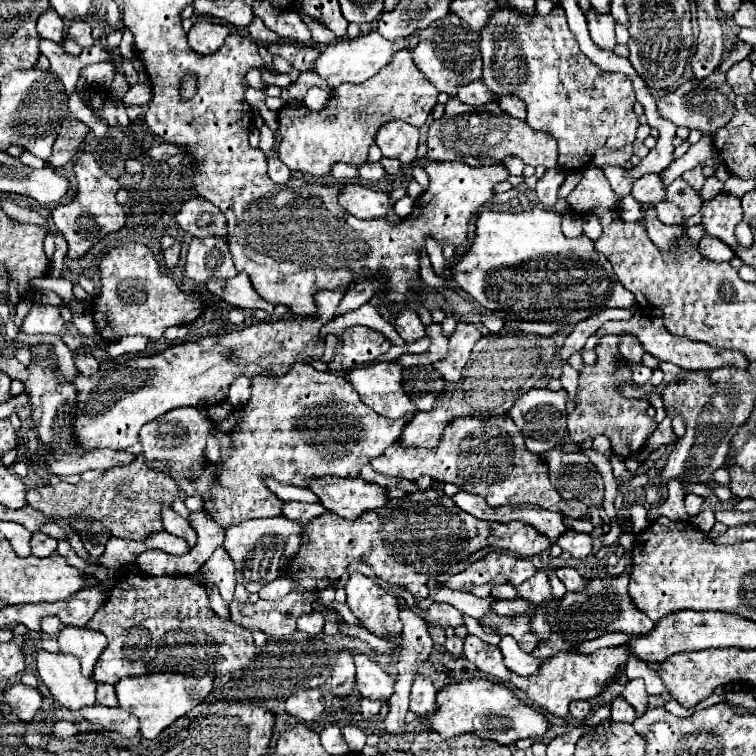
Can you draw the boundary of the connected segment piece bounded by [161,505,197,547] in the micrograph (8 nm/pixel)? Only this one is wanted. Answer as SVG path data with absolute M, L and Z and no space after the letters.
M165 505L165 507L161 509L161 521L163 521L163 529L165 529L167 533L181 537L181 539L185 539L191 547L195 547L195 543L197 543L197 533L195 533L193 527L191 527L179 513L175 513L169 505Z

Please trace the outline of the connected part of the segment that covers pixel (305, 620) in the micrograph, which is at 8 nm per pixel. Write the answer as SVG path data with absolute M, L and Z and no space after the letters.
M311 611L311 613L299 617L297 629L299 631L305 631L309 635L319 635L319 633L323 633L323 623L325 623L323 615L319 611Z

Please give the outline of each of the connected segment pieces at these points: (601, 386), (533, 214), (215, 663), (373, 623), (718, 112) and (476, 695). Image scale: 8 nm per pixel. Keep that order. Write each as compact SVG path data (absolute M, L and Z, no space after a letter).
M605 335L601 337L601 345L595 349L595 353L599 355L597 365L589 367L585 365L585 369L579 375L579 389L577 389L577 407L569 413L567 419L567 429L569 429L569 437L575 443L583 443L585 439L593 439L597 435L605 435L611 439L613 445L613 453L627 459L627 457L635 457L647 443L647 439L651 437L651 433L655 431L655 423L651 417L647 417L647 401L639 401L639 399L625 399L619 395L617 385L621 381L631 379L631 371L627 369L627 365L617 367L617 359L615 353L619 349L619 337L617 335Z
M537 205L519 213L481 209L475 221L475 239L465 255L451 265L453 279L483 309L505 313L513 321L547 321L559 325L577 325L579 321L609 309L621 307L635 311L635 297L619 283L611 263L595 251L593 241L585 235L567 239L561 233L561 215L539 209Z
M137 569L121 575L121 581L111 589L109 599L99 607L87 625L89 629L101 631L107 637L107 647L103 649L93 679L97 683L115 685L123 677L149 675L161 671L175 671L185 675L215 675L215 679L227 679L233 683L239 671L245 671L255 659L255 643L249 629L243 629L231 621L221 619L211 607L203 585L193 583L189 577L151 577Z
M351 573L345 591L349 609L371 633L377 637L383 637L385 633L401 633L397 599L383 591L373 579L361 573Z
M685 83L681 85L675 93L663 95L657 103L659 115L673 121L677 127L687 127L687 129L699 129L703 135L711 137L715 135L717 129L725 127L725 123L729 123L729 119L733 117L733 103L735 103L735 95L733 95L733 87L729 87L727 83Z
M485 679L455 683L439 691L437 713L427 721L431 723L431 729L437 731L443 739L461 733L477 733L481 739L497 741L501 745L513 745L519 739L541 739L549 729L549 721L545 715L523 703L503 683L491 683Z

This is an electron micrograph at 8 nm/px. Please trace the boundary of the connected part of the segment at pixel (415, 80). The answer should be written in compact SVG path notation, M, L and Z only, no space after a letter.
M397 51L397 55L393 55L393 61L383 67L373 79L367 79L361 85L339 85L327 105L317 111L317 113L309 113L301 103L289 103L279 111L279 133L281 133L281 143L279 143L279 159L285 161L289 165L291 171L301 171L301 173L309 173L315 177L323 177L331 173L331 167L335 163L351 163L351 165L363 165L367 163L367 153L371 143L375 141L375 133L381 125L385 125L387 121L395 121L401 119L413 127L421 127L427 123L431 109L437 103L437 95L439 91L425 79L425 75L421 75L421 71L417 69L417 65L413 63L411 51Z

